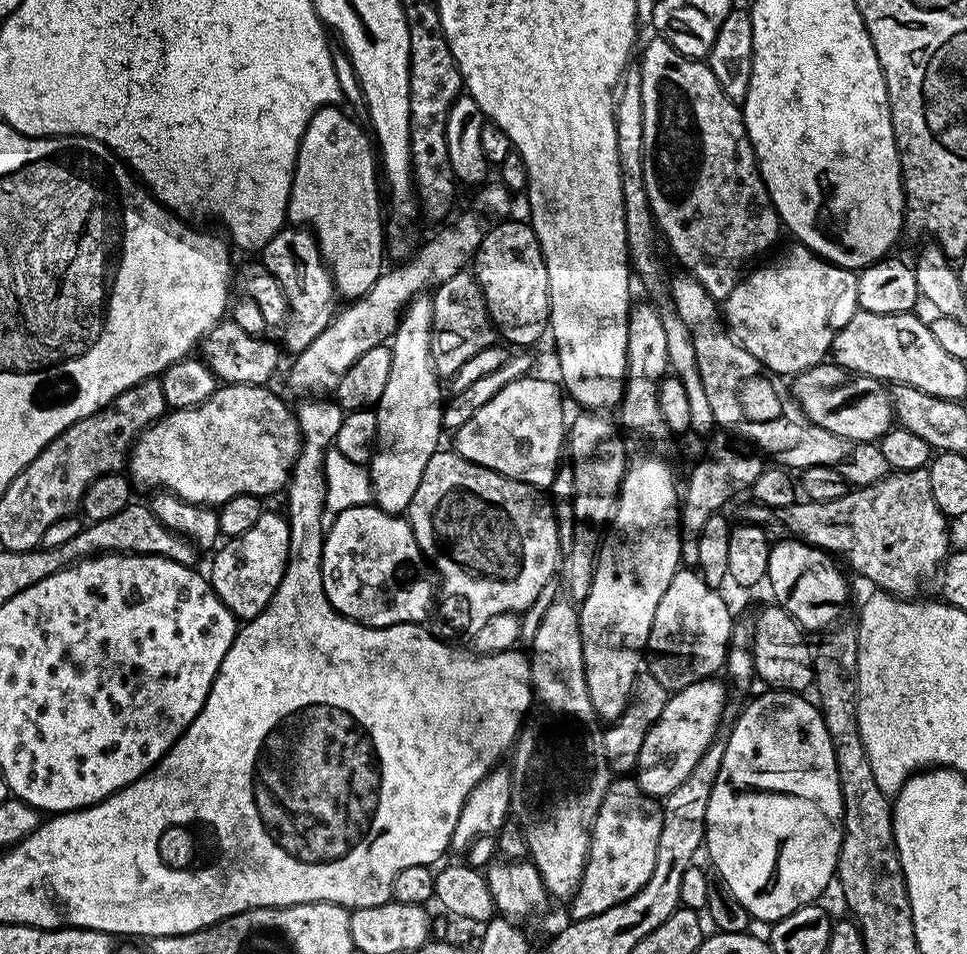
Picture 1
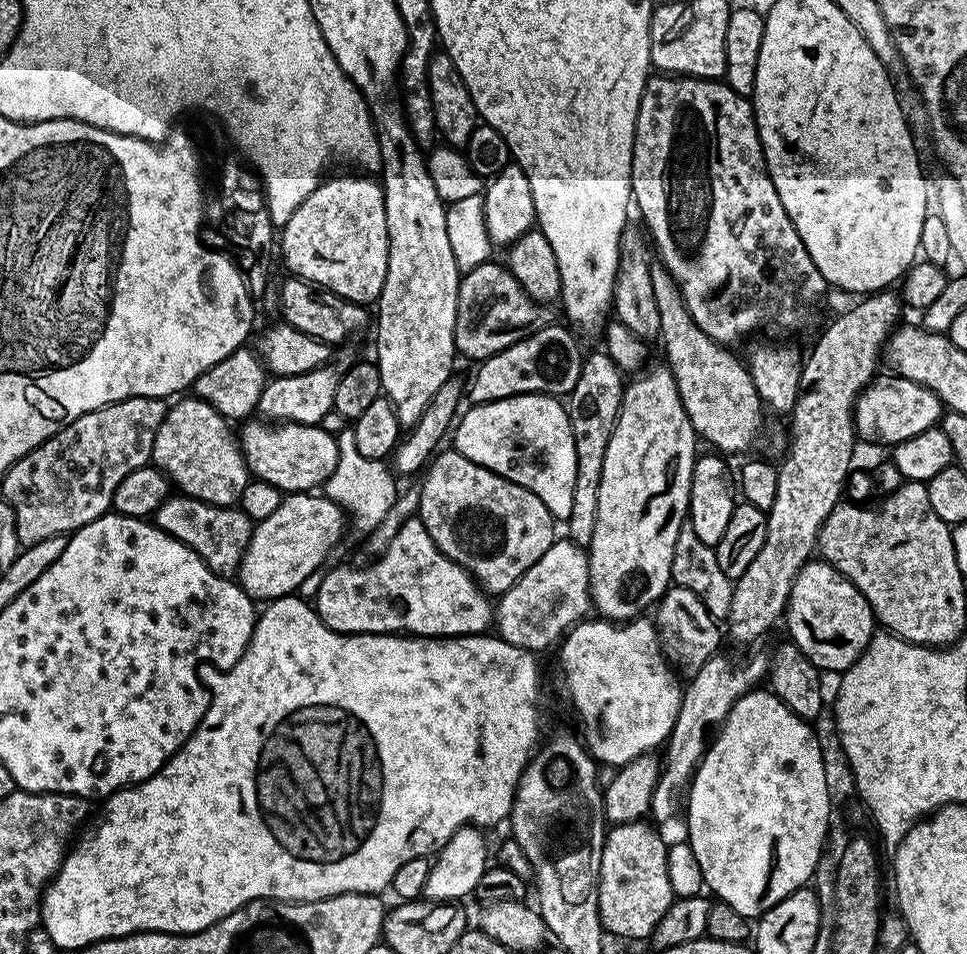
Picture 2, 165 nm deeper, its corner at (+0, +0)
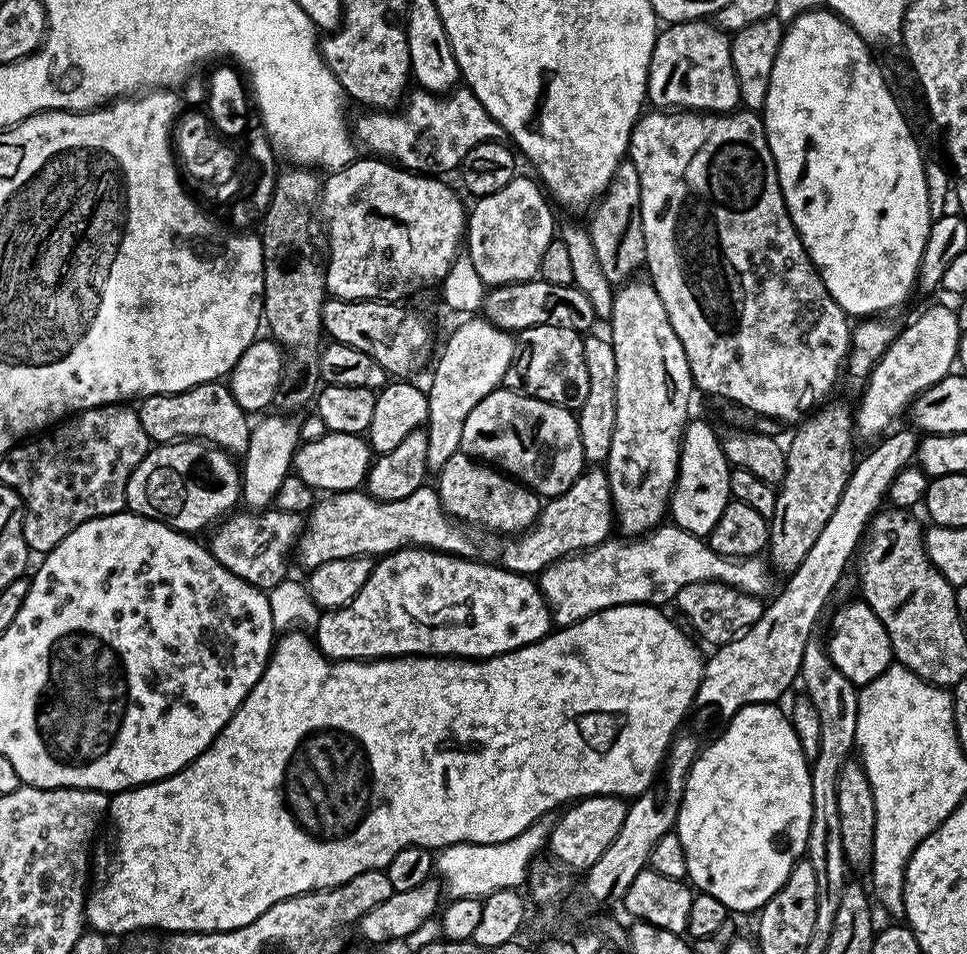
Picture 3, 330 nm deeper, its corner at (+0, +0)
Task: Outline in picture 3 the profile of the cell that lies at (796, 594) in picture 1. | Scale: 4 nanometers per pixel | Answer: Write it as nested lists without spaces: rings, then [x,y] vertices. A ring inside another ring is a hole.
[[[856,598],[849,604],[844,604],[832,616],[832,633],[826,636],[828,657],[850,678],[850,682],[863,686],[874,682],[884,671],[894,663],[892,643],[888,637],[886,626],[874,614],[874,610],[863,599]]]

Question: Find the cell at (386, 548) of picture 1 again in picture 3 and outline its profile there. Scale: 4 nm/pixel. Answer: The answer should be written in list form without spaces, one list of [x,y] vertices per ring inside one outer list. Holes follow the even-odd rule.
[[[399,548],[386,556],[379,557],[372,565],[370,578],[366,578],[366,586],[358,590],[358,594],[343,608],[325,611],[314,629],[316,647],[329,660],[378,660],[389,656],[451,656],[469,660],[487,660],[490,656],[501,656],[507,652],[518,650],[527,644],[533,644],[549,635],[554,628],[552,609],[544,601],[537,581],[531,575],[511,572],[509,568],[501,568],[495,564],[481,562],[476,558],[449,556],[447,552],[434,552],[431,548]]]

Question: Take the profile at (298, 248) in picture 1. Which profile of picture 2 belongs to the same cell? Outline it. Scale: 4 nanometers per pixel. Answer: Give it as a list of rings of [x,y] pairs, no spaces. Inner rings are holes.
[[[340,176],[337,180],[325,179],[312,191],[310,198],[306,198],[306,202],[302,202],[302,206],[298,206],[298,210],[294,210],[294,214],[290,214],[290,222],[283,224],[278,232],[279,255],[284,255],[284,264],[292,271],[289,273],[295,279],[306,280],[309,284],[315,284],[318,288],[325,288],[327,292],[338,294],[343,300],[349,300],[355,304],[363,304],[365,306],[375,305],[379,301],[382,294],[382,286],[386,282],[386,266],[388,265],[388,231],[386,230],[384,189],[375,179],[373,180],[367,180],[364,176]]]

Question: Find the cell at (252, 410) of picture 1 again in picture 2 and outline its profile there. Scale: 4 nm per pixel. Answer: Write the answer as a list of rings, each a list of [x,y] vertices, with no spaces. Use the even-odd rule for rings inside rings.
[[[252,418],[241,428],[244,429],[239,429],[238,439],[249,473],[255,479],[278,486],[285,494],[319,489],[338,465],[337,437],[320,424],[272,423]]]

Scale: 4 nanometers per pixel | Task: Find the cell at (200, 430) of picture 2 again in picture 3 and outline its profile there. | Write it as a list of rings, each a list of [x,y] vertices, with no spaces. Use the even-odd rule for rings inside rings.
[[[227,383],[199,384],[181,392],[159,392],[143,397],[138,411],[142,430],[146,430],[149,441],[170,444],[177,440],[207,440],[229,454],[243,454],[252,433],[249,413],[234,402],[234,394]]]

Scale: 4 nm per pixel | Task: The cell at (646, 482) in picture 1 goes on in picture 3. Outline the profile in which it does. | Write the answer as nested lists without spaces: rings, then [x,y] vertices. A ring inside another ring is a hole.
[[[633,278],[615,289],[610,323],[614,358],[618,358],[618,386],[614,442],[610,442],[606,471],[615,523],[619,531],[620,528],[624,531],[621,533],[625,537],[635,538],[659,527],[669,511],[680,461],[680,439],[684,437],[684,425],[690,419],[688,403],[692,400],[694,385],[686,350],[682,350],[682,342],[678,342],[678,334],[674,334],[674,326],[670,326],[666,306],[662,306],[662,298],[658,298],[658,290],[654,290],[647,279]]]

